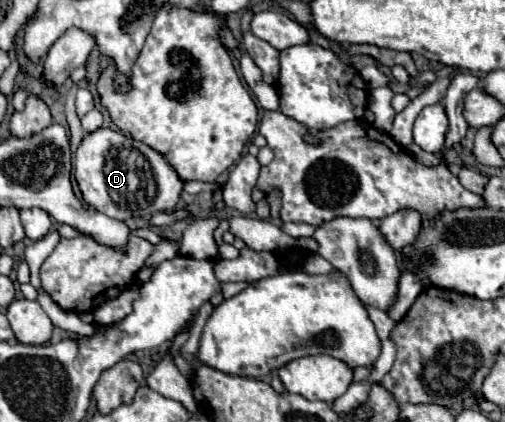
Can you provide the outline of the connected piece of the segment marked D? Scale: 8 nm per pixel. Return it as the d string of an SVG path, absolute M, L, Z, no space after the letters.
M99 128L81 140L75 154L75 178L85 204L117 220L127 220L133 214L145 218L157 212L171 212L177 208L183 190L177 172L159 152L111 128Z

